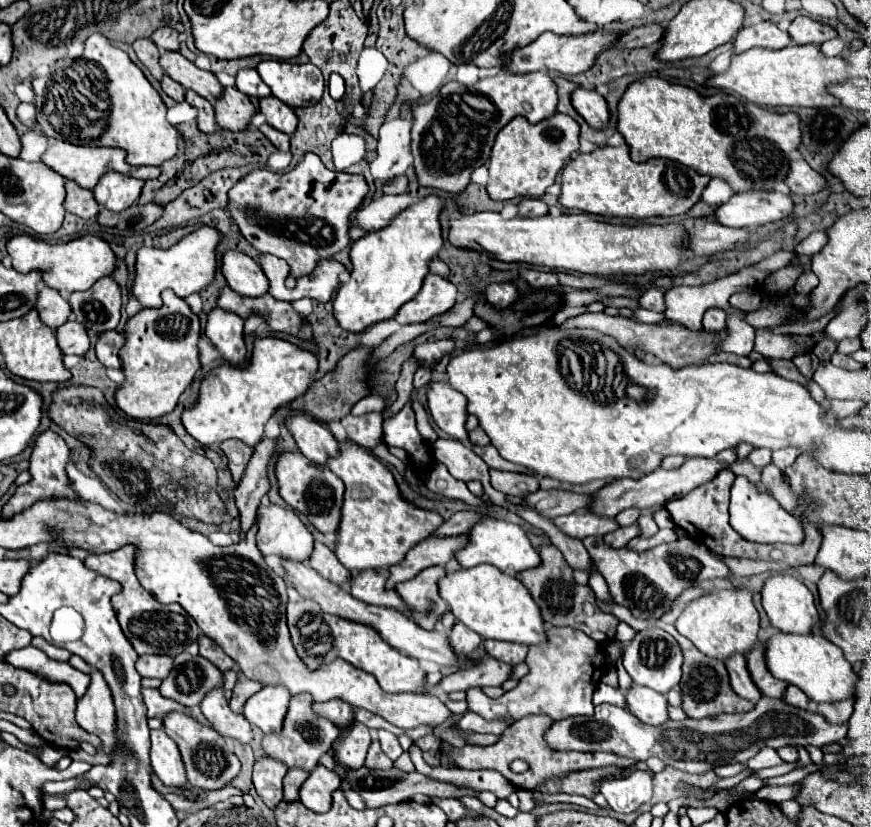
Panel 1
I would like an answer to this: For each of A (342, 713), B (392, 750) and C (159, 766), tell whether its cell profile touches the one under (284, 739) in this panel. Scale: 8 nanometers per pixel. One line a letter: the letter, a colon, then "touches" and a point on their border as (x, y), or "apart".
A: touches (323, 716)
B: apart
C: apart

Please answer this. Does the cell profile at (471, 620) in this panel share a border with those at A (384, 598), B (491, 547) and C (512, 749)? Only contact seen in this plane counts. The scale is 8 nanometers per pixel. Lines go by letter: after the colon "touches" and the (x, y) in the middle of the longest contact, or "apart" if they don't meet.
A: apart
B: touches (493, 566)
C: apart

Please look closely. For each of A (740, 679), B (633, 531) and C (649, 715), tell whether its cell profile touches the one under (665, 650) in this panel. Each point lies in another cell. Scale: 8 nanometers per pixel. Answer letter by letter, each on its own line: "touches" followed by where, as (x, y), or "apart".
A: apart
B: apart
C: touches (650, 688)

